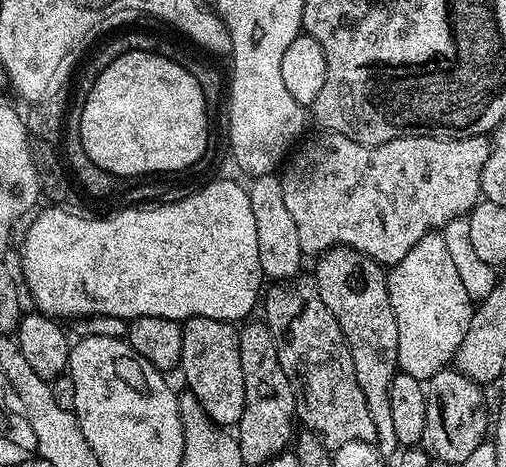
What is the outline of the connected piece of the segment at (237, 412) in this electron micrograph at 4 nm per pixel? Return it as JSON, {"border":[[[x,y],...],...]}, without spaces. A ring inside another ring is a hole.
{"border":[[[187,318],[182,322],[182,331],[184,332],[184,352],[182,353],[182,365],[180,374],[186,377],[189,393],[196,396],[196,400],[204,408],[204,412],[210,421],[219,428],[234,428],[237,427],[240,416],[244,416],[244,368],[240,368],[240,340],[238,339],[238,330],[235,323],[221,322],[220,320],[212,320],[211,318]]]}

